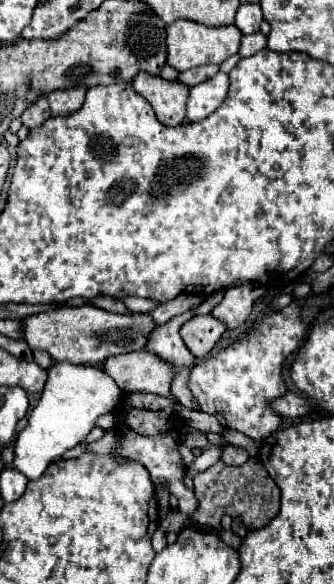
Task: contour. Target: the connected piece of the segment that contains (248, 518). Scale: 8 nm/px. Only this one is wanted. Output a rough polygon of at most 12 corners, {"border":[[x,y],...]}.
{"border":[[222,459],[194,477],[194,521],[218,529],[240,503],[254,531],[280,511],[280,489],[258,459]]}

